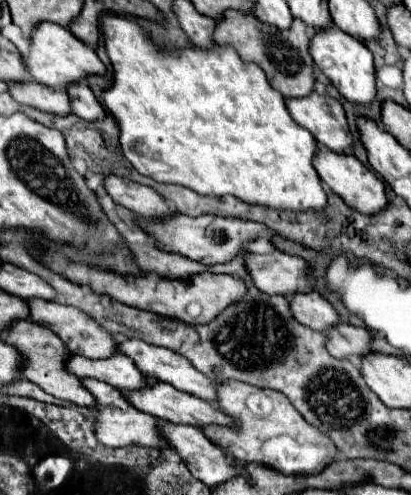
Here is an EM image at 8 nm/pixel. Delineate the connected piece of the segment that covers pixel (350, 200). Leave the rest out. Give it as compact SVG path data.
M325 145L317 147L317 153L313 157L313 167L319 175L319 179L339 197L343 197L343 201L351 207L357 209L361 213L379 213L381 209L387 207L387 199L385 199L385 187L379 181L379 177L367 169L355 155L345 155L345 153L331 153L331 149L327 149Z

